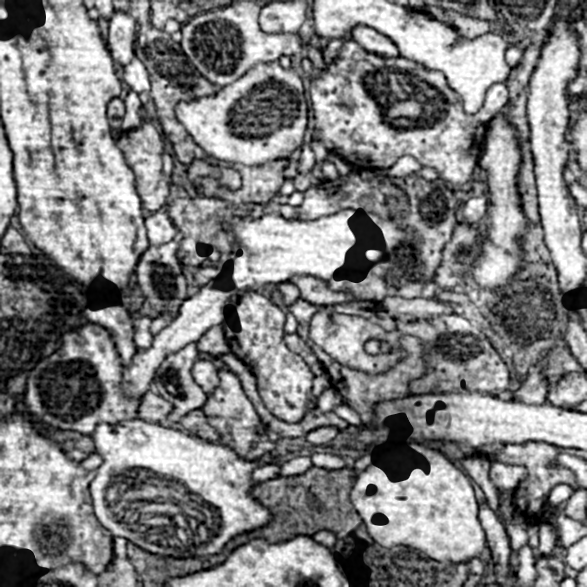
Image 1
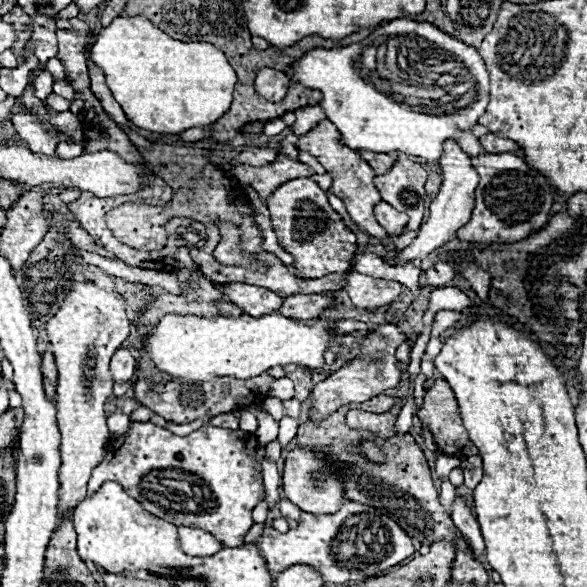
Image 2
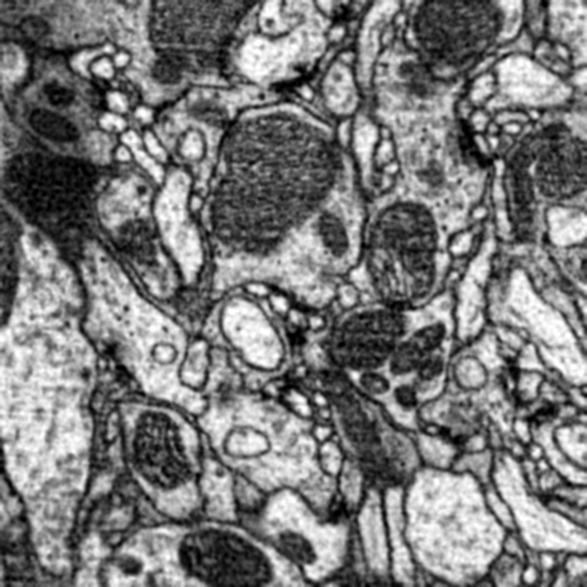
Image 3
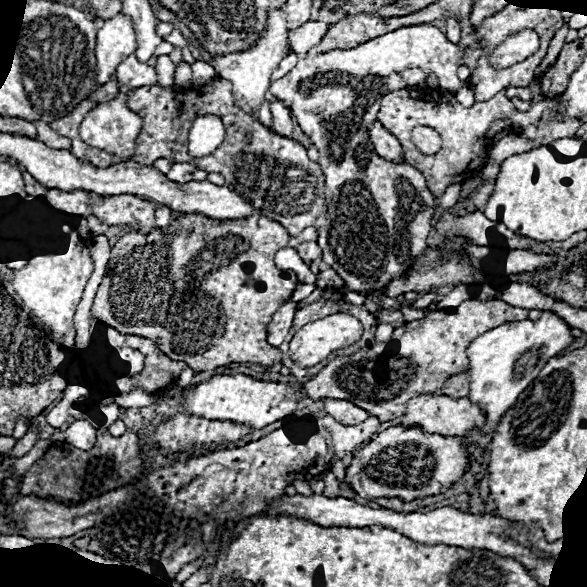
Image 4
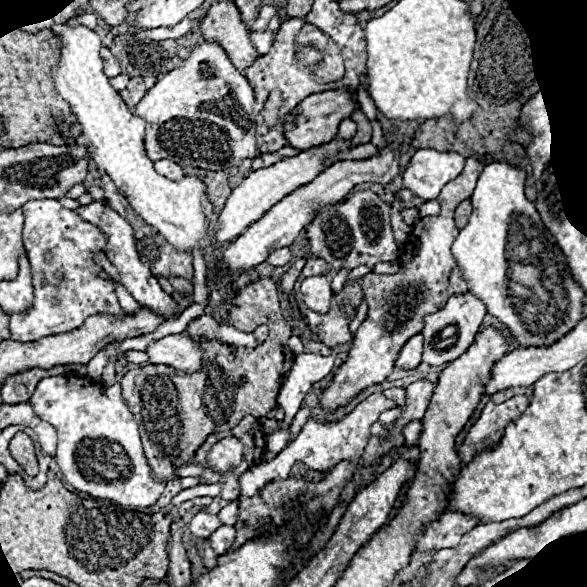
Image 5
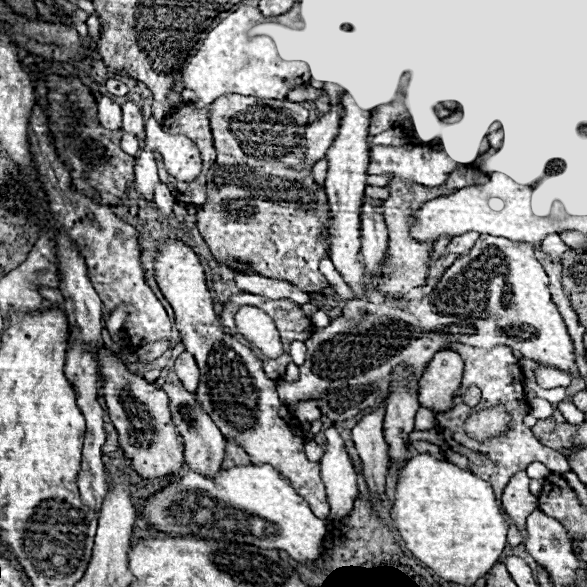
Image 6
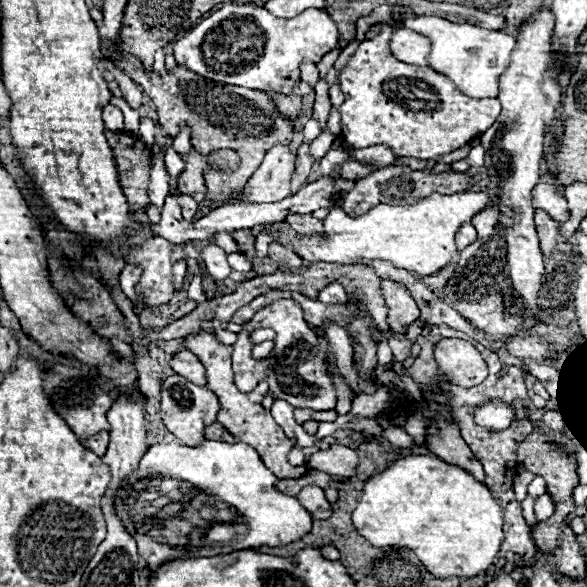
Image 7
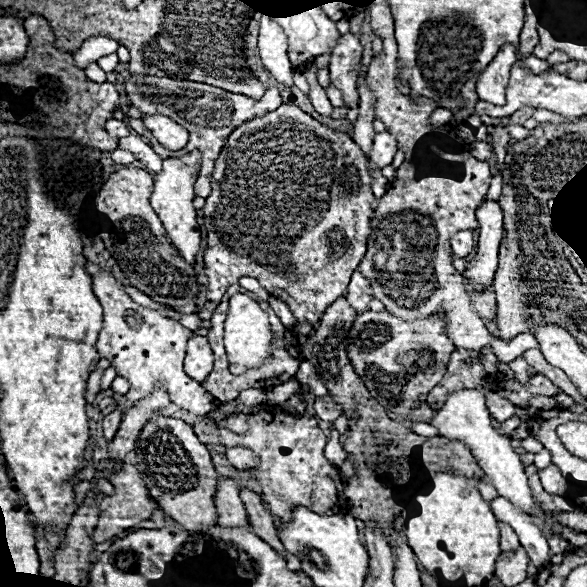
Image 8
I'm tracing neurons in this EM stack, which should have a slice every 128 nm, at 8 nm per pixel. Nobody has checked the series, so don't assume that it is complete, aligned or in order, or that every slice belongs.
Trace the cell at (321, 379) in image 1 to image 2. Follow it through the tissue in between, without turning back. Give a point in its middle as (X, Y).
(264, 178)

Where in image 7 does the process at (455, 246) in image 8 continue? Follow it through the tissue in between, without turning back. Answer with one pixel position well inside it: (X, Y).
(466, 236)

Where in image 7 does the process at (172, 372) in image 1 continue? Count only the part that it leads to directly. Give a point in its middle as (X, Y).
(187, 410)

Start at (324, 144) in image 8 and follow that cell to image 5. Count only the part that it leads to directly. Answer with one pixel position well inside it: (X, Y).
(175, 412)

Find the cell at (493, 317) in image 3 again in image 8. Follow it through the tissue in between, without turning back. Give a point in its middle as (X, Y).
(559, 348)

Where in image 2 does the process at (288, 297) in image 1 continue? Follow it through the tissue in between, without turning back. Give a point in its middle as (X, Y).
(310, 306)

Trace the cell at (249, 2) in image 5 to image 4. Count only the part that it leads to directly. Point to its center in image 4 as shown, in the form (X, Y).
(490, 3)

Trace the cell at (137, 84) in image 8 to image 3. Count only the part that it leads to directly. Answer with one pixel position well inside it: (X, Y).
(212, 111)

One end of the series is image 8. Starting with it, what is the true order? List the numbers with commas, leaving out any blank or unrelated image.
8, 3, 4, 6, 5, 7, 2, 1

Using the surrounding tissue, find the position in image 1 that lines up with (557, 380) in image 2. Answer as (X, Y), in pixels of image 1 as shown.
(30, 207)

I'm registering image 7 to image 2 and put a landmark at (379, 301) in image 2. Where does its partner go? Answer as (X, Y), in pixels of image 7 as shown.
(208, 286)

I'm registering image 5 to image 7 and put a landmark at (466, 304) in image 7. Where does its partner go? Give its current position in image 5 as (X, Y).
(222, 136)

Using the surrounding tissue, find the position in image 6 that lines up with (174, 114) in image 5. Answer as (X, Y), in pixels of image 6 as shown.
(508, 271)

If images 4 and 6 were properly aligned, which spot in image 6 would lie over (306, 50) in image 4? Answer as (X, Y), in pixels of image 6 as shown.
(534, 252)

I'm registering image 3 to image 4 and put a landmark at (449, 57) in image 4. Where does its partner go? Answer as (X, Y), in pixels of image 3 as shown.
(558, 394)

